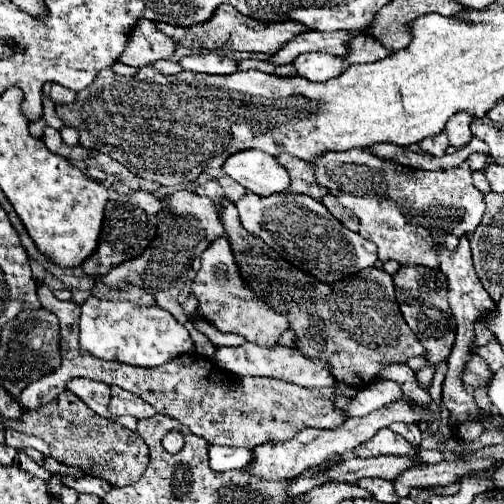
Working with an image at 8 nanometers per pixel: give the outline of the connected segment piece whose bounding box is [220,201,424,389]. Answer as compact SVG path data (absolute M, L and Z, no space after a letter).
M224 203L220 219L230 237L240 273L256 291L254 295L258 299L266 299L290 321L290 329L294 329L298 337L296 349L308 357L322 357L332 365L336 381L362 389L378 379L386 365L406 363L410 357L424 353L422 343L402 319L394 297L394 283L386 271L372 267L350 279L326 285L316 281L312 275L302 273L276 255L276 251L266 247L256 235L248 233L240 223L234 203Z

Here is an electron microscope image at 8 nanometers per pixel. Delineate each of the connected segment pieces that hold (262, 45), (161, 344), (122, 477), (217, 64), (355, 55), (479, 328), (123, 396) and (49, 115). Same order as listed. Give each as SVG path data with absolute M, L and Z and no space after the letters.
M222 5L214 17L206 23L200 23L196 27L174 27L166 23L156 23L160 31L164 31L168 37L172 37L178 45L188 47L188 49L202 49L202 51L214 51L214 49L234 49L234 51L258 51L258 53L268 53L274 55L278 53L290 39L296 35L302 35L308 31L304 23L260 23L256 19L248 19L246 15L240 15L234 7Z
M90 297L82 305L80 347L106 361L120 361L138 367L158 367L176 355L192 353L193 341L187 329L158 305L146 307L132 301Z
M70 391L60 393L56 399L52 399L52 403L46 403L36 411L22 411L20 421L14 421L10 427L44 439L50 445L52 457L56 461L82 467L86 475L102 477L118 487L136 483L148 467L148 447L136 431L96 415Z
M206 53L206 55L190 55L180 59L180 65L186 71L194 73L212 73L212 75L230 75L238 71L238 61L234 57L218 55L218 53Z
M368 31L358 33L348 49L348 55L344 57L346 65L354 65L354 63L374 63L378 59L388 57L392 51L388 51L384 45L380 45L378 39L372 39L372 35L368 35Z
M478 321L478 323L476 323L476 341L474 341L474 347L486 345L486 343L490 343L492 339L496 339L496 337L494 337L492 331L488 329L486 321Z
M118 386L111 387L109 411L112 415L132 415L136 419L152 417L156 413L154 407L148 405L144 399L140 399L134 393L128 393Z
M44 95L44 121L50 125L50 127L54 127L56 131L60 131L62 129L62 121L60 121L60 117L56 115L56 109L54 109L54 103L52 103L52 99L48 97L48 95Z

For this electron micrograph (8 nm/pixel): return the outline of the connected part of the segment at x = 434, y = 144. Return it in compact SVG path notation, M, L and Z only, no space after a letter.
M444 133L436 135L436 137L430 137L430 139L424 139L420 143L420 149L428 155L434 155L434 157L442 157L448 149L448 137Z

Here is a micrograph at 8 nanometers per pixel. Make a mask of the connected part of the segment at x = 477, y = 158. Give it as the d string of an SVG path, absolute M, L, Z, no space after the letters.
M472 153L468 157L468 165L472 171L484 171L488 167L488 155L484 153Z

